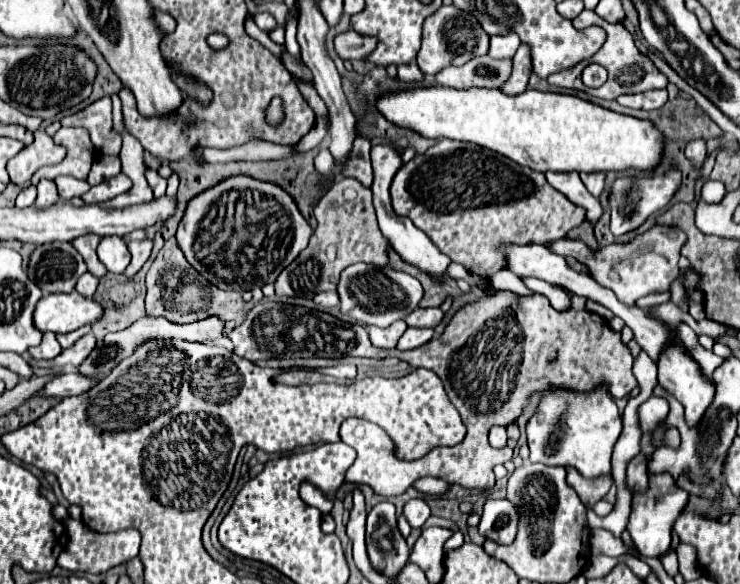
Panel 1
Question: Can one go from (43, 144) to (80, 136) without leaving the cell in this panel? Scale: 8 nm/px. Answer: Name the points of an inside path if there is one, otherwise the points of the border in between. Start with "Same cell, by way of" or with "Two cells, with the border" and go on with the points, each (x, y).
Two cells, with the border (30, 182), (32, 176), (41, 167), (59, 164), (66, 156), (66, 148), (54, 141), (53, 134)

